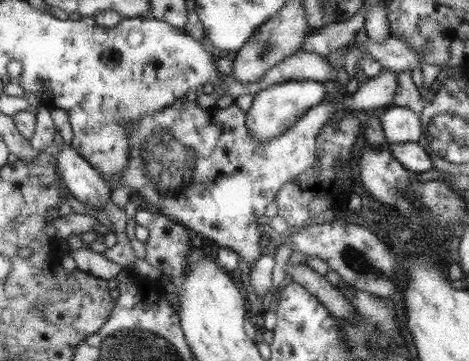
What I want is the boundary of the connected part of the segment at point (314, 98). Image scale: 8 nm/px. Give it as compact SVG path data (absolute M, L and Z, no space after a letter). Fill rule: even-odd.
M290 80L259 90L245 112L245 126L254 141L268 141L287 131L303 114L324 102L325 89L312 80Z

